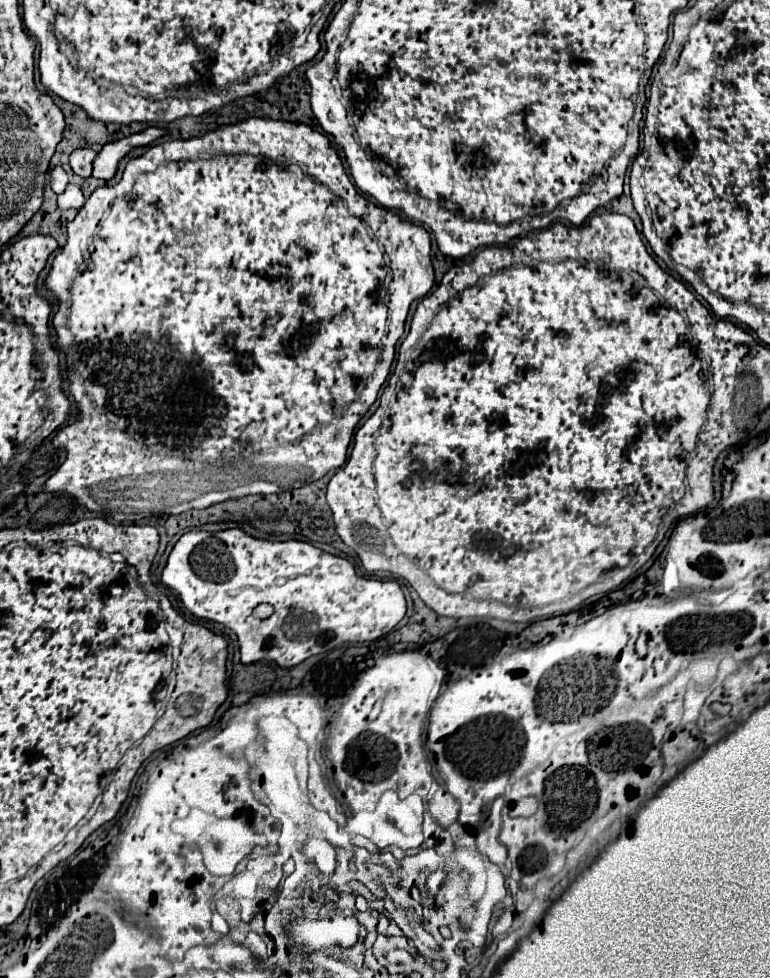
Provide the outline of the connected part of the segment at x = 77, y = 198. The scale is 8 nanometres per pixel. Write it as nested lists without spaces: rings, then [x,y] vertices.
[[[69,184],[67,190],[59,196],[57,202],[59,202],[59,208],[63,208],[63,210],[67,210],[67,208],[75,208],[75,210],[79,210],[79,208],[85,204],[85,196],[83,196],[83,192],[81,192],[79,186]]]

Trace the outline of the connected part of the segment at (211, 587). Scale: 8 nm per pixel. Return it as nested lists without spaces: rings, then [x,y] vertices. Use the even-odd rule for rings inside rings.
[[[227,528],[219,532],[185,532],[167,558],[167,564],[161,572],[161,582],[167,588],[177,590],[183,606],[197,618],[213,620],[235,630],[243,664],[251,664],[257,660],[273,660],[281,668],[291,668],[315,654],[329,652],[335,646],[347,642],[373,642],[385,636],[407,612],[405,596],[395,580],[357,576],[349,560],[327,554],[309,542],[293,538],[283,542],[271,542],[255,538],[241,528]],[[261,602],[269,602],[275,608],[275,612],[265,620],[251,616],[253,608]]]

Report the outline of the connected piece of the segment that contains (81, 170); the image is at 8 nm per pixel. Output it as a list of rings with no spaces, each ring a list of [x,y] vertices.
[[[77,148],[69,156],[69,164],[77,176],[89,178],[91,176],[91,162],[95,156],[97,156],[97,152],[91,148]]]

